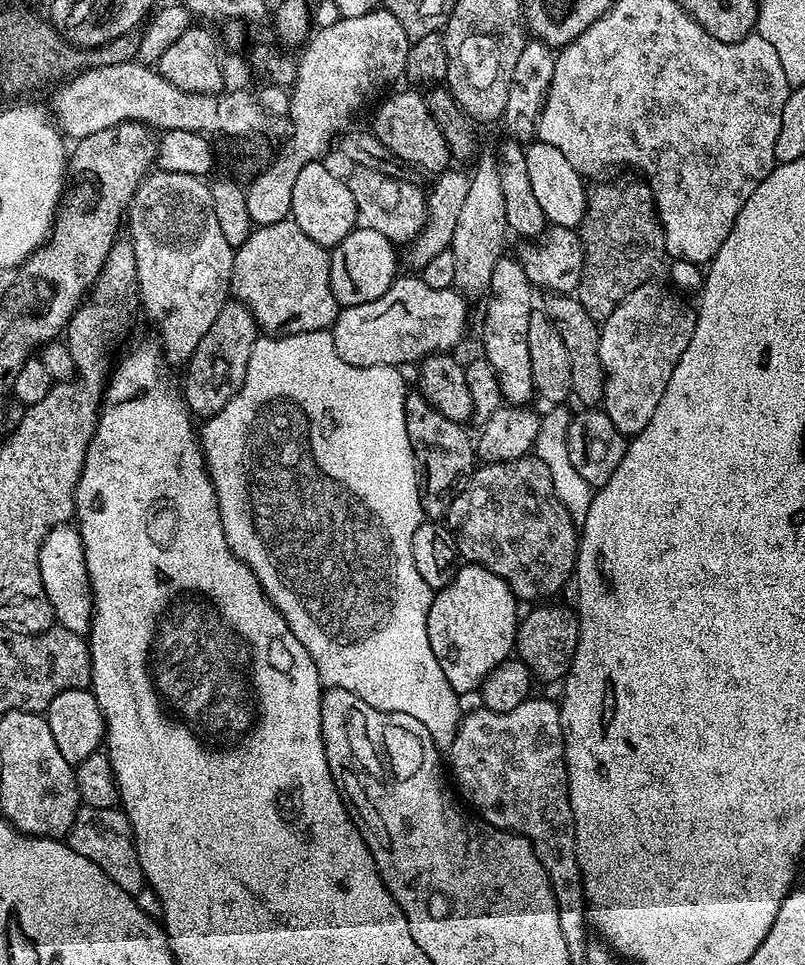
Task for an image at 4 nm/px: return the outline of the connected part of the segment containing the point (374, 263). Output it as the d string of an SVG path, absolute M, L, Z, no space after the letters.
M363 226L352 229L342 242L338 242L330 252L330 290L334 290L334 298L341 308L362 306L362 302L374 302L374 298L382 298L386 290L398 278L396 272L397 245L386 238L386 234L378 234L378 230L370 230Z

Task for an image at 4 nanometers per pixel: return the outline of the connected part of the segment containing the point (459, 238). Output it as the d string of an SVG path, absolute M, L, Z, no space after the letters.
M481 151L474 167L476 173L471 173L466 202L462 202L462 210L458 213L458 226L454 226L454 238L450 245L455 263L455 291L468 298L473 298L472 296L478 295L479 292L487 293L494 266L506 252L504 232L506 233L508 228L506 206L502 202L500 166L496 163L495 155L491 151Z

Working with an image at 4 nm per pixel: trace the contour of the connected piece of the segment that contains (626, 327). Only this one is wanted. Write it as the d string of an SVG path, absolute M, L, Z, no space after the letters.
M649 282L638 286L638 290L634 290L630 294L626 294L626 298L614 310L614 314L610 314L610 318L603 321L600 330L600 341L598 342L598 358L602 362L602 370L604 371L604 399L602 401L602 410L610 418L610 422L614 422L614 426L626 438L631 438L639 434L642 430L646 430L646 426L650 426L650 418L654 418L654 410L658 410L658 402L662 402L662 394L666 394L666 382L670 382L670 374L674 374L674 366L678 366L678 358L682 358L682 350L686 350L686 346L690 346L690 338L694 334L694 326L696 325L696 308L688 305L683 300L679 291L673 290L671 287L663 288L657 282Z

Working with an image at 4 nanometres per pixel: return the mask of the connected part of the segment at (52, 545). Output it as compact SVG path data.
M61 526L48 529L48 536L40 547L40 573L55 623L71 632L87 633L94 615L92 585L88 583L84 543L75 527Z

